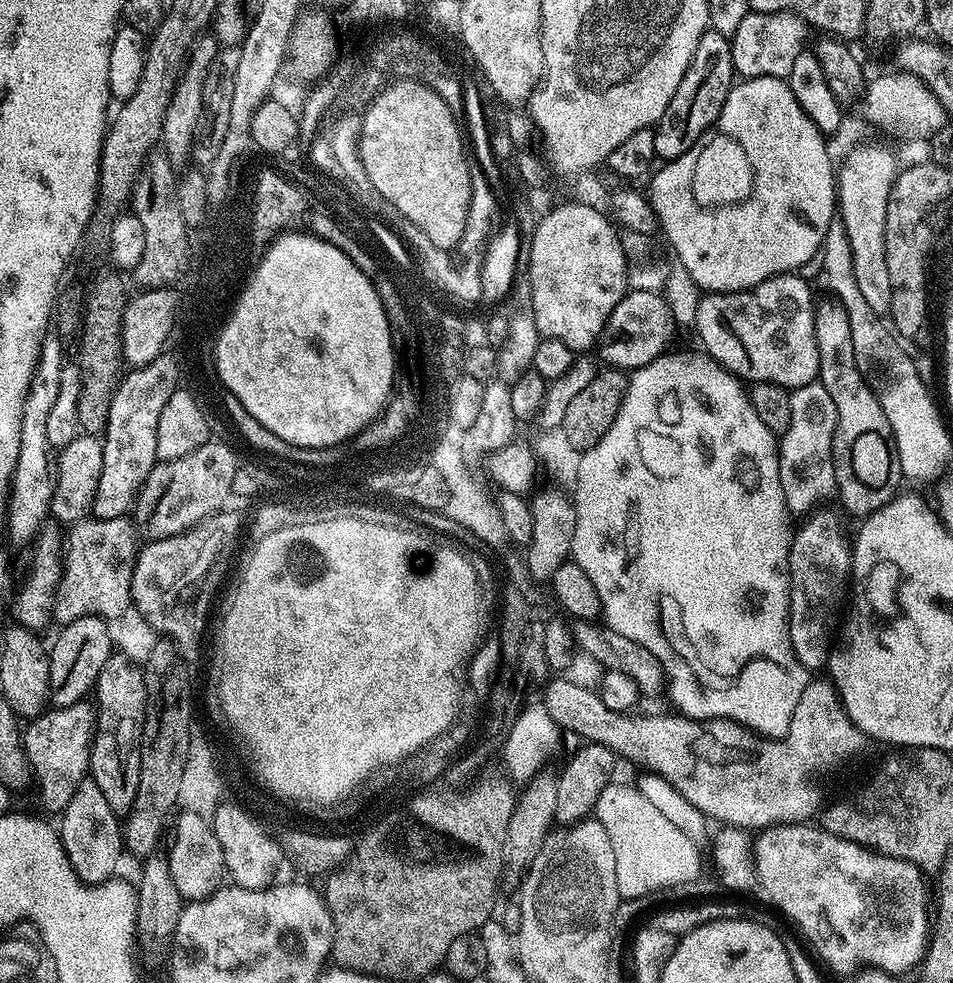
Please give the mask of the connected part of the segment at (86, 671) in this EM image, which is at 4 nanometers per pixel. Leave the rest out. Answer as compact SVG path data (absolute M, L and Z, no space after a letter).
M97 616L78 618L76 622L63 625L59 629L56 641L50 644L48 661L50 662L50 686L48 698L53 709L65 708L81 703L84 696L96 687L98 674L106 666L114 651L114 638L108 629L108 623Z

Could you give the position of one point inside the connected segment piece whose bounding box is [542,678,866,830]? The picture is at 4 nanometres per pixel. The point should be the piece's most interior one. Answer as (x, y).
(728, 774)

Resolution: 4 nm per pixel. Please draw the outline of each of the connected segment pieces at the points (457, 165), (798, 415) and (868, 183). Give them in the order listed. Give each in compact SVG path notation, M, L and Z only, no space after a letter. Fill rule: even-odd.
M393 79L391 83L381 89L379 93L373 98L371 104L362 112L363 120L361 122L361 132L359 138L359 155L362 166L366 172L366 178L372 184L371 191L377 193L389 204L392 210L400 213L410 222L414 223L423 234L426 234L426 238L430 238L434 245L438 248L445 250L452 250L456 244L459 243L463 236L463 231L466 230L466 218L467 212L470 210L471 202L471 180L470 170L466 164L466 144L460 137L461 125L456 120L451 110L447 108L446 102L435 92L432 88L429 88L419 80L414 79Z
M813 382L791 389L790 426L778 436L778 474L789 513L806 514L836 492L832 447L837 422L838 410L826 394L826 386Z
M861 142L850 150L847 157L839 161L836 178L836 203L838 205L838 222L844 228L848 239L850 254L854 264L854 282L858 282L858 290L862 290L862 298L870 306L870 310L884 314L892 306L892 287L890 286L890 270L886 270L886 206L890 198L890 190L896 181L898 156L880 144Z

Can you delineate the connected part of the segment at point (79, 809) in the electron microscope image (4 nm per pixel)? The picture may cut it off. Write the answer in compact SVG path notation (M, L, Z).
M85 778L78 790L74 790L74 798L70 798L59 820L60 841L64 843L76 877L91 886L113 879L115 872L112 871L120 864L120 852L125 851L122 820L118 813L110 810L110 802L106 802L102 790L98 790L91 778Z

